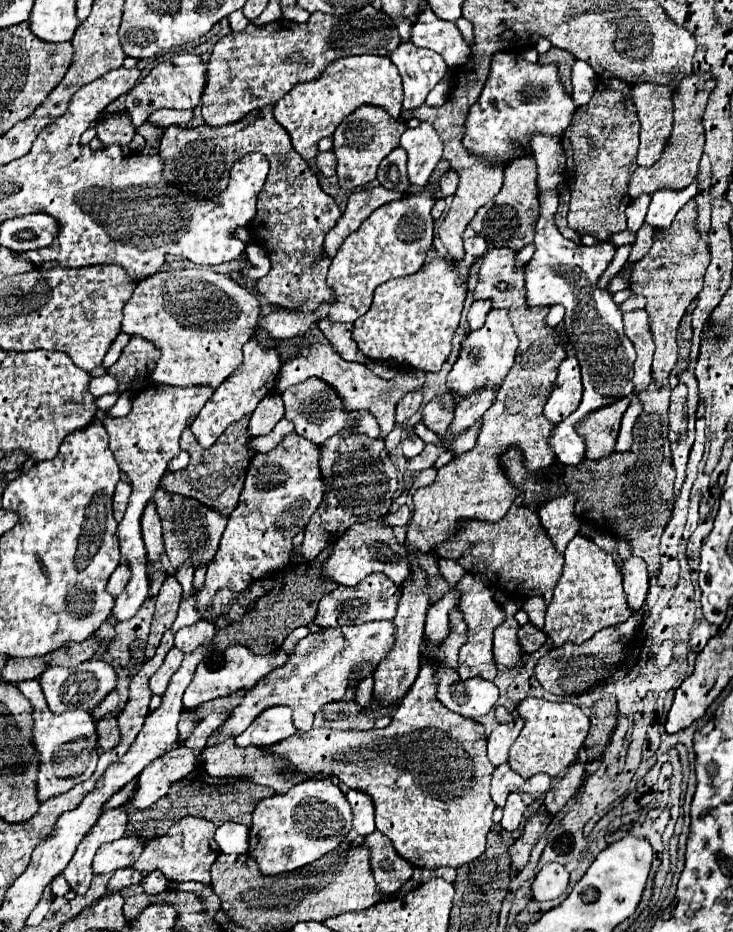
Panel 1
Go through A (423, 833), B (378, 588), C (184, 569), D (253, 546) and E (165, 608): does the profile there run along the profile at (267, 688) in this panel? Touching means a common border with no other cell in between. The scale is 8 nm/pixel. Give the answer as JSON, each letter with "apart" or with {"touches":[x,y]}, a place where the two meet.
{"A":{"touches":[304,731]},"B":{"touches":[357,624]},"C":"apart","D":"apart","E":"apart"}

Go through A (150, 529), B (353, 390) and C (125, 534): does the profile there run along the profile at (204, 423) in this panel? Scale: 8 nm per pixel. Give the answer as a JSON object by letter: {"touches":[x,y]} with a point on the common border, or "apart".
{"A":"apart","B":{"touches":[277,375]},"C":{"touches":[205,403]}}

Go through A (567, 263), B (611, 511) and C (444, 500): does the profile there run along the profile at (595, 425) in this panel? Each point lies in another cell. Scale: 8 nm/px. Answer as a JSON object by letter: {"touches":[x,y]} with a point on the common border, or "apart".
{"A":{"touches":[588,415]},"B":{"touches":[601,458]},"C":"apart"}

